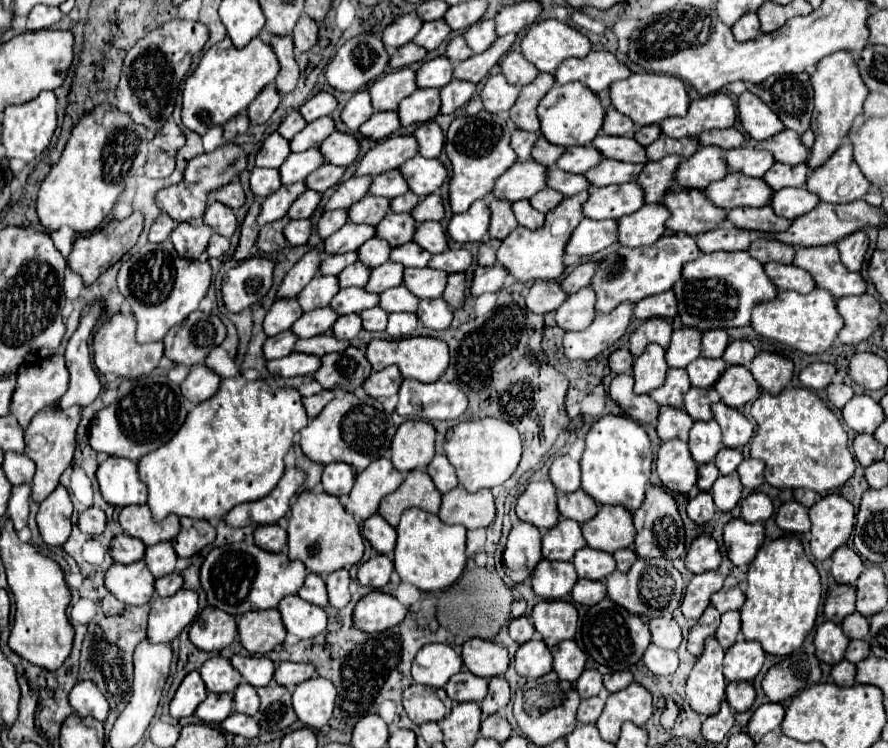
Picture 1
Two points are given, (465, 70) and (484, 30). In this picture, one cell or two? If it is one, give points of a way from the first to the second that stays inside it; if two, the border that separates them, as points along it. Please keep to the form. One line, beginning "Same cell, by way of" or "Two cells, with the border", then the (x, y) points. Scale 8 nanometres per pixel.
Two cells, with the border (473, 55), (481, 54), (482, 52), (488, 50), (488, 48), (497, 40), (497, 38)

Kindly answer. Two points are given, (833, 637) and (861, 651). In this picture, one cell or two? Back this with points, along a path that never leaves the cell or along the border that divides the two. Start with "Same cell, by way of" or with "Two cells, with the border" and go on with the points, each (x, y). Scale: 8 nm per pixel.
Two cells, with the border (845, 659), (845, 653), (848, 649), (848, 646), (850, 645), (850, 640)

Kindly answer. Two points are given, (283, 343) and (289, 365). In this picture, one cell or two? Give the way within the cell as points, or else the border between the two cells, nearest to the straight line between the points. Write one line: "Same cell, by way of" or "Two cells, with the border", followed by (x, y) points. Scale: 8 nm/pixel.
Two cells, with the border (267, 361), (278, 358), (284, 358), (284, 356), (289, 356), (294, 351)

